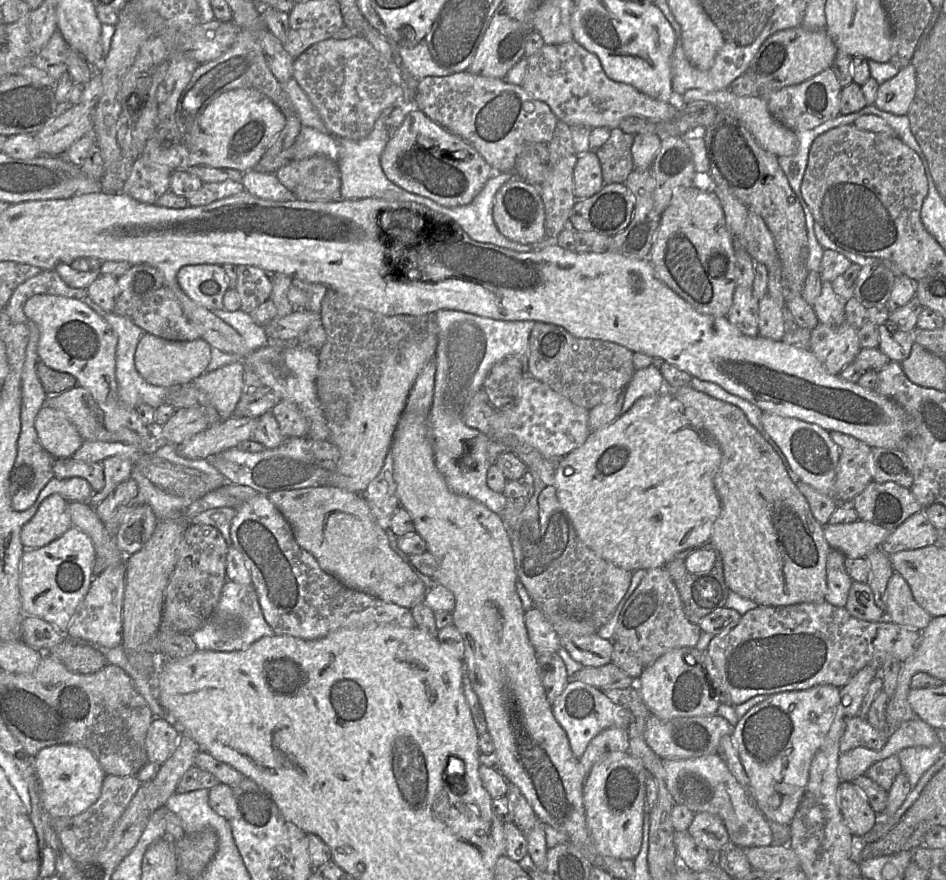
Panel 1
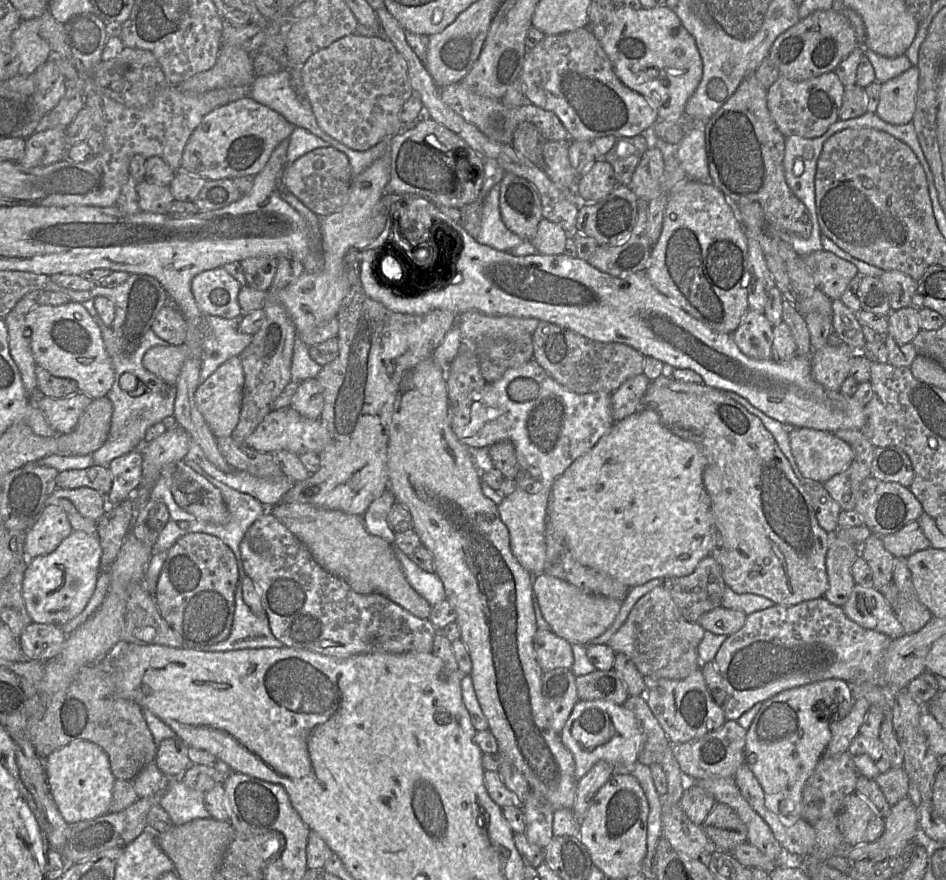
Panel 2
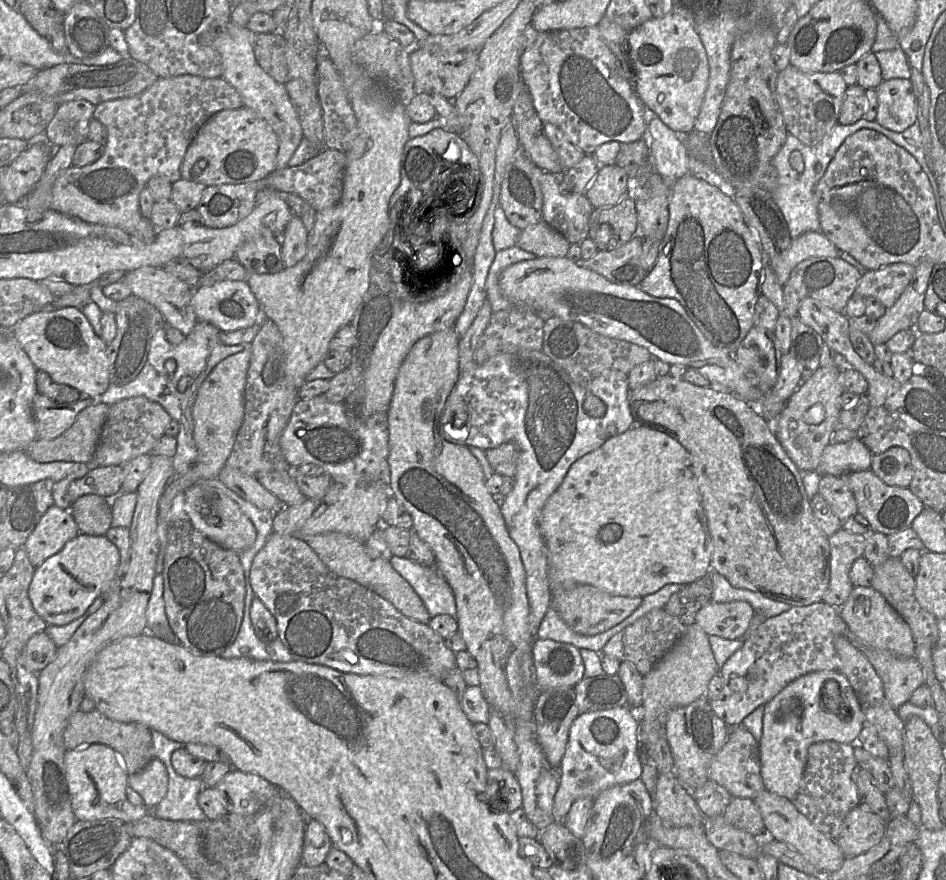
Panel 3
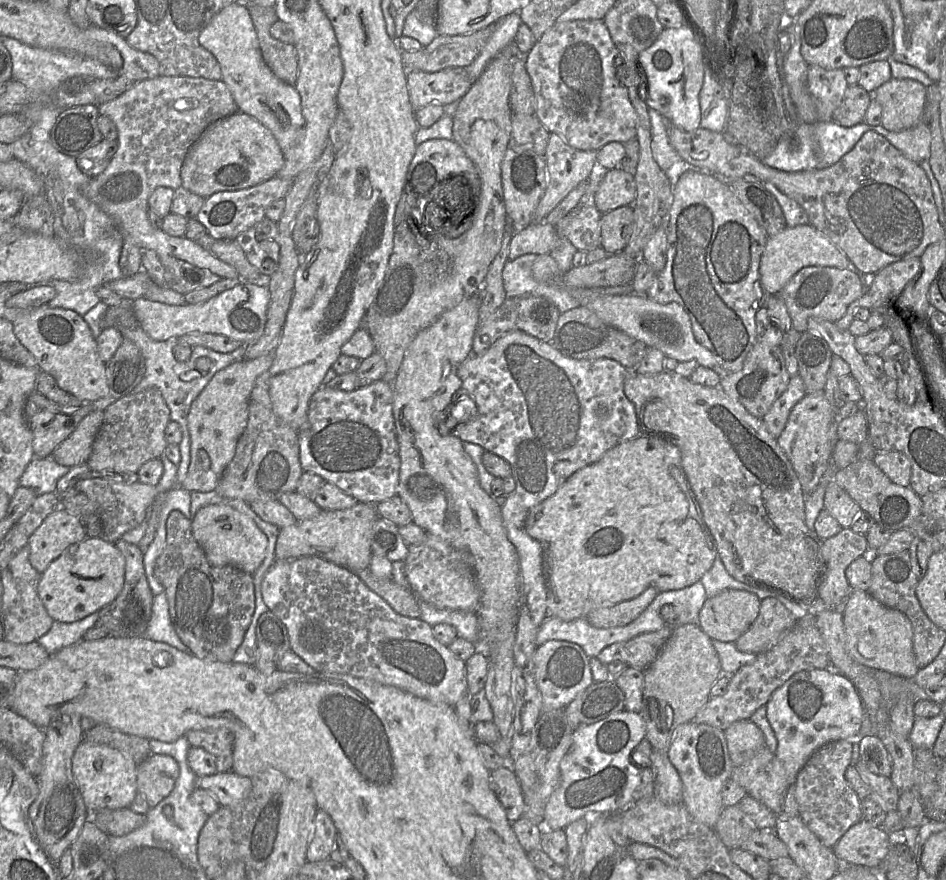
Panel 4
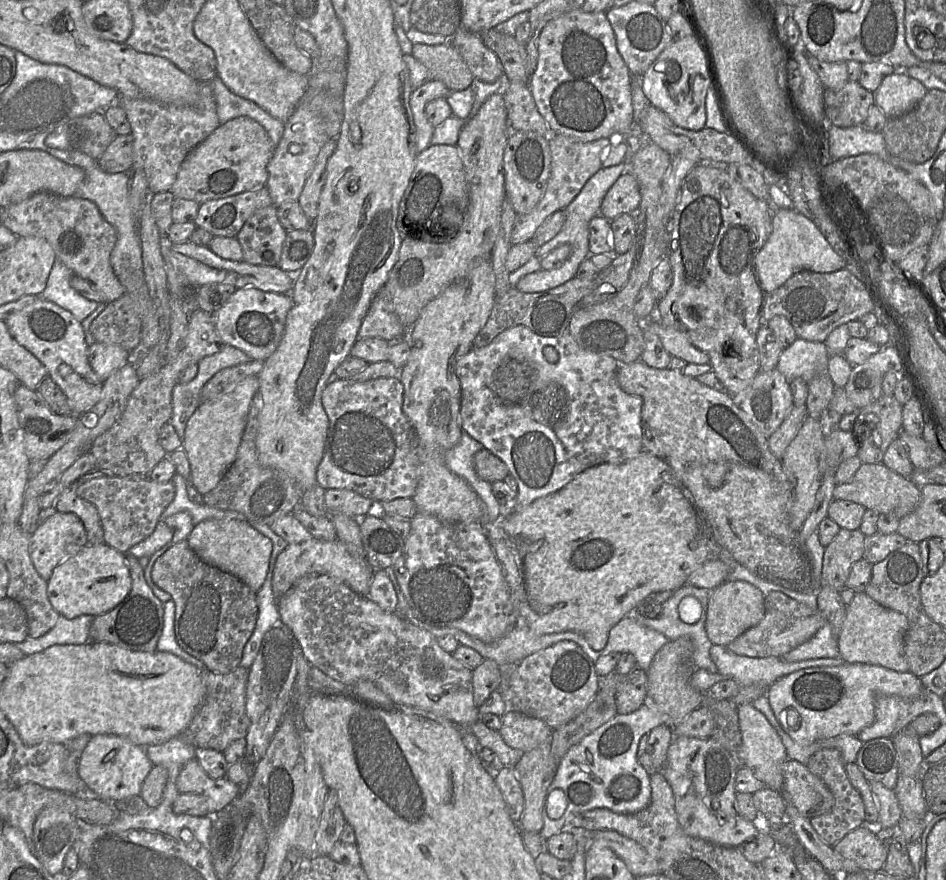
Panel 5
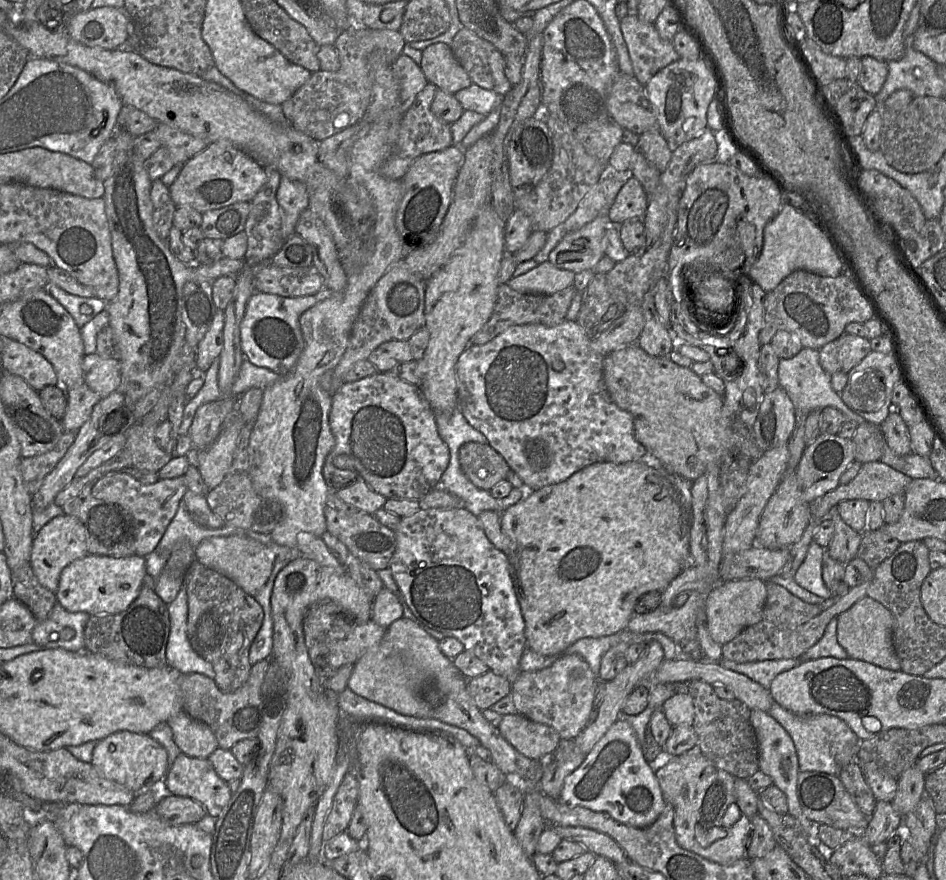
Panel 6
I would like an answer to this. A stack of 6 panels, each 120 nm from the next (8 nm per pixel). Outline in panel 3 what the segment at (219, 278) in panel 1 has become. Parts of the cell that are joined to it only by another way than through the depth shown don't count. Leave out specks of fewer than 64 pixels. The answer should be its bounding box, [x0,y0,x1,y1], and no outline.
[191,280,261,332]

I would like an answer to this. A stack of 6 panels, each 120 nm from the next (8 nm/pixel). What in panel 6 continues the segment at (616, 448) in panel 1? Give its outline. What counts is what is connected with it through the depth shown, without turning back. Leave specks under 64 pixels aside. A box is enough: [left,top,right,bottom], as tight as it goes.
[500,461,691,656]

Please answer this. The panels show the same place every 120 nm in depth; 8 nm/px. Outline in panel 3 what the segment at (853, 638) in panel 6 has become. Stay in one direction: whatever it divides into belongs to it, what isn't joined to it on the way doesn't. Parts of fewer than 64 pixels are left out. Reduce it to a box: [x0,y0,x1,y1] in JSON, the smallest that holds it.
[839,586,915,657]

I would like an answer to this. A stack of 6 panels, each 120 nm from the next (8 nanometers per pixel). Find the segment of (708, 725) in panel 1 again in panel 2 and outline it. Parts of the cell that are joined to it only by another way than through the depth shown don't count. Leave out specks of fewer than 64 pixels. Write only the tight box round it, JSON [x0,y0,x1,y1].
[673,720,746,780]

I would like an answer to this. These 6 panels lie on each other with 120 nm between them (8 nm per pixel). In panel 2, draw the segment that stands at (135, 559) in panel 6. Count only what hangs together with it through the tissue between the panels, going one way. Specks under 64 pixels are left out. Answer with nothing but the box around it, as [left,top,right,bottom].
[22,530,101,626]

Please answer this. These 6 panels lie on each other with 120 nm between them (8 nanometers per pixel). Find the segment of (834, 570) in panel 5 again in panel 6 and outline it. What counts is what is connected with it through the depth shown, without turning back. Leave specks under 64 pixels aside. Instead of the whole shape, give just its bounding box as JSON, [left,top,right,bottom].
[826,510,863,564]

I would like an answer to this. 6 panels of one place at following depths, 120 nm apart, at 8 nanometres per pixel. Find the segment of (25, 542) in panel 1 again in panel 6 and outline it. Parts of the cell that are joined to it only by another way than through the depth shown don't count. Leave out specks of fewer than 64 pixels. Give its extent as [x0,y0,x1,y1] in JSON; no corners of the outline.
[30,515,88,593]

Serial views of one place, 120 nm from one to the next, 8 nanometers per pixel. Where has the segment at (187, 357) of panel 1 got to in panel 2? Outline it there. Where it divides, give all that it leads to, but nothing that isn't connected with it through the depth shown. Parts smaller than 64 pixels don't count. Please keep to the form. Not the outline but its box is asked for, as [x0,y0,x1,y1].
[143,345,188,385]

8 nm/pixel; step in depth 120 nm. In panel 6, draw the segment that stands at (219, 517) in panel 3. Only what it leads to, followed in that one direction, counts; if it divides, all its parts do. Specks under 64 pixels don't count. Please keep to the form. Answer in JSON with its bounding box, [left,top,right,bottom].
[195,535,275,596]

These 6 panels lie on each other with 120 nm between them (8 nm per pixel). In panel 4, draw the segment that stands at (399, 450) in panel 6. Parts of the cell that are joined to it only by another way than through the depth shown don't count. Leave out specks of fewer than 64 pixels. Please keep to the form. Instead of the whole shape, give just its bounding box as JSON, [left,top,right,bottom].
[298,379,401,505]

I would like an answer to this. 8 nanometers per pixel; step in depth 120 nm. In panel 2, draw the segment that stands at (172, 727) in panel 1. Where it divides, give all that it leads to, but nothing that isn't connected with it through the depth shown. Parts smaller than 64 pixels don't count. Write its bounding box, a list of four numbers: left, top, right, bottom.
[155,738,192,778]

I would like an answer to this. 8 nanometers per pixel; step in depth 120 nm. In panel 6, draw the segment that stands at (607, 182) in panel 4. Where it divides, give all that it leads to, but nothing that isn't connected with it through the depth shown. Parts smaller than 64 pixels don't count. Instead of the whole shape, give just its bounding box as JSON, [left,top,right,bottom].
[608,177,648,224]

